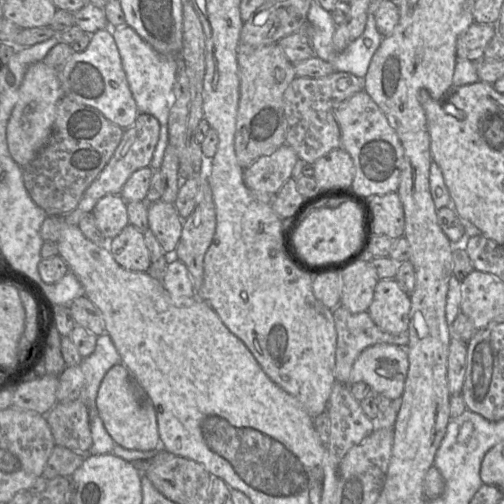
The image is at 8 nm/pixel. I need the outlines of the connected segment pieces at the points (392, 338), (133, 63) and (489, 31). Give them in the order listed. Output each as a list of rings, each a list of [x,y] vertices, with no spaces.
[[[341,304],[332,309],[337,333],[335,379],[346,384],[352,366],[359,354],[375,344],[389,343],[406,347],[407,332],[392,335],[381,330],[367,311],[351,313]]]
[[[127,24],[115,27],[112,33],[117,45],[122,67],[125,71],[130,91],[140,114],[153,115],[160,124],[159,140],[155,147],[150,167],[160,169],[165,149],[169,143],[168,116],[176,97],[173,86],[179,67],[179,57],[157,52],[148,42]]]
[[[473,22],[458,38],[457,57],[479,62],[483,59],[487,45],[496,34],[496,25]]]

